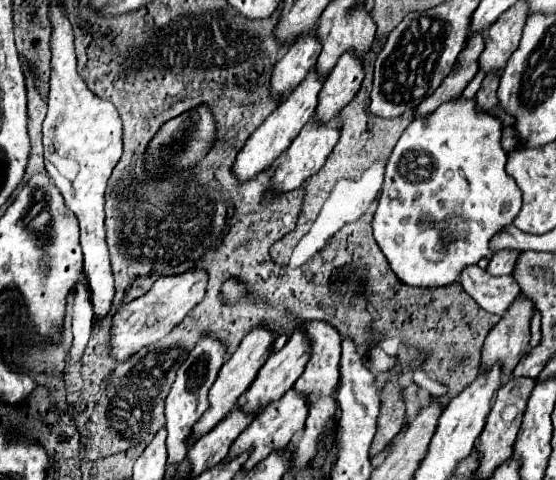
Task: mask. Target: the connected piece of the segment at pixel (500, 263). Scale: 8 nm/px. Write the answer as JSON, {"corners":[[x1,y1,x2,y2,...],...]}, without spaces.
{"corners":[[501,249,501,251,497,251,497,253,491,257,487,271,489,271,491,275,511,275,521,253,523,253,523,251,519,251,519,249]]}

